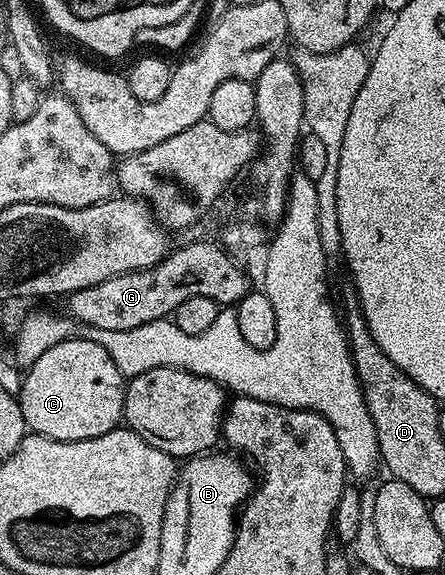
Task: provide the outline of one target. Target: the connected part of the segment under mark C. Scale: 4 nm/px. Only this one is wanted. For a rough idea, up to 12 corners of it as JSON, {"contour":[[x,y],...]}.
{"contour":[[85,337],[50,347],[18,392],[31,432],[106,435],[126,379]]}

